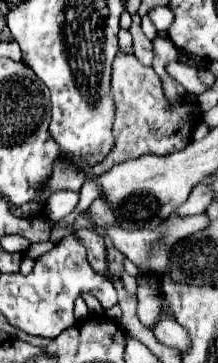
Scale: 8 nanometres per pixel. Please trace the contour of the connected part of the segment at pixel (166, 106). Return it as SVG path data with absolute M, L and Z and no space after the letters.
M119 52L119 56L113 62L113 96L117 104L117 118L115 118L115 148L109 152L107 160L103 164L97 164L95 168L83 168L87 176L101 176L111 170L111 166L139 158L143 154L155 154L165 156L177 150L183 150L187 146L195 124L201 122L201 108L187 104L185 100L177 106L171 106L163 94L161 80L153 72L153 68L147 68L137 62L133 54Z

